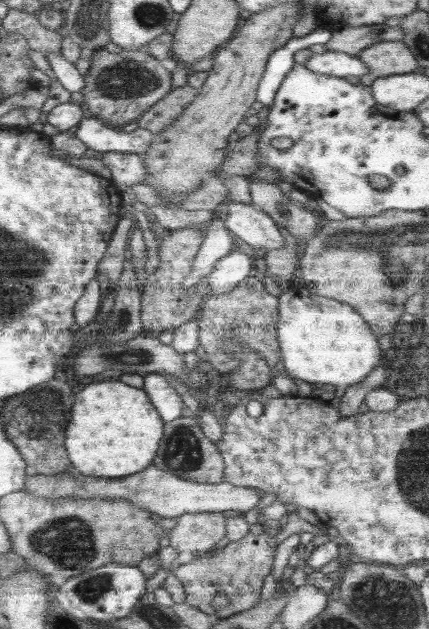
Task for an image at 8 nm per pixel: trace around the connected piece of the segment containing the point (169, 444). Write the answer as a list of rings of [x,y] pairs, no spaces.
[[[188,413],[175,420],[165,422],[160,448],[153,464],[179,478],[199,483],[219,483],[223,481],[223,471],[225,470],[224,461],[216,444],[203,434],[197,417]]]

